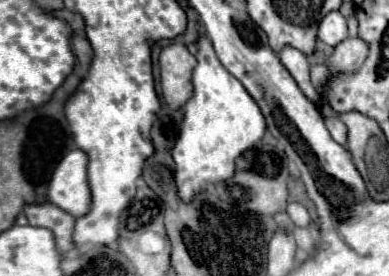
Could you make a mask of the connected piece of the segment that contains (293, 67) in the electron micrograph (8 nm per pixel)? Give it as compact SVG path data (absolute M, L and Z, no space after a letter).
M283 48L279 52L279 60L283 62L283 66L289 70L289 74L295 78L297 86L301 88L301 92L315 104L319 104L319 92L317 88L311 84L309 80L309 62L307 56L295 48Z

